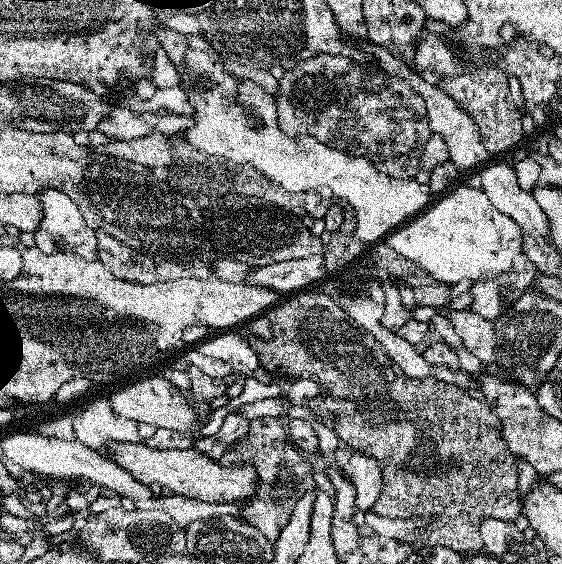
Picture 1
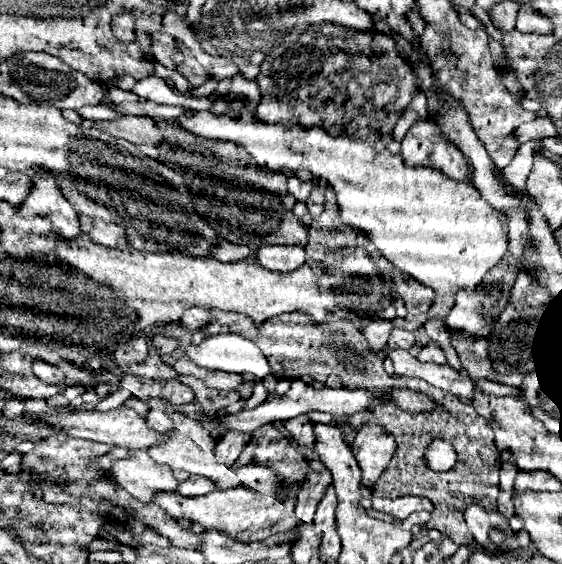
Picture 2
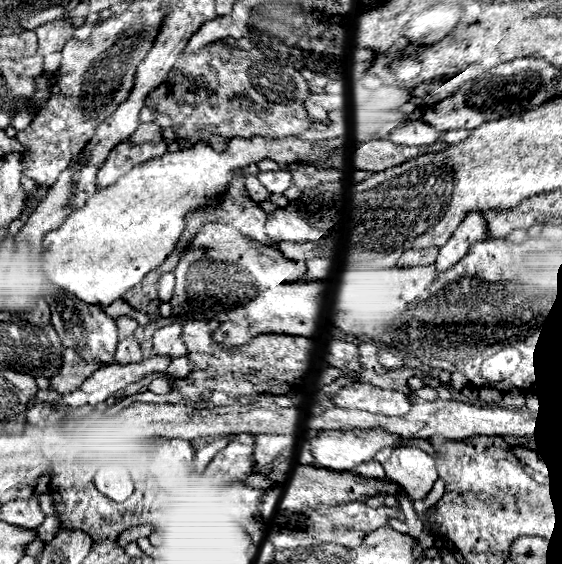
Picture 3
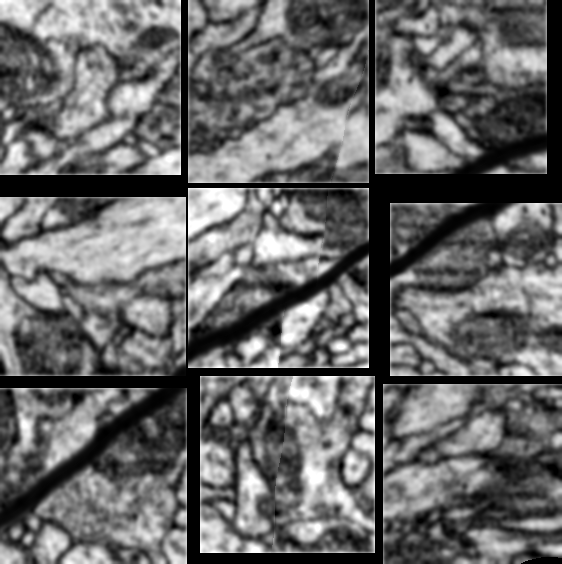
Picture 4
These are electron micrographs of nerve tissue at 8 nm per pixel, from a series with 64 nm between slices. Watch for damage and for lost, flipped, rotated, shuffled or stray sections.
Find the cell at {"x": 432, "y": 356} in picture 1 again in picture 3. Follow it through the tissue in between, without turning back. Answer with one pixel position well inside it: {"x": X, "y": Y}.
{"x": 127, "y": 352}

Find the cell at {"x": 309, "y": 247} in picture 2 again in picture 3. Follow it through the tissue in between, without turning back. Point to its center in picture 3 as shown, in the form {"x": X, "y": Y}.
{"x": 237, "y": 209}

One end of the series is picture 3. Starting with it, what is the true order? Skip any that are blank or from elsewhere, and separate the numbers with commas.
3, 2, 1, 4

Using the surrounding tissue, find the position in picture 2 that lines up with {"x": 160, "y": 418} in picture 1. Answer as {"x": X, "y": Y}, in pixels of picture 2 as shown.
{"x": 193, "y": 462}

